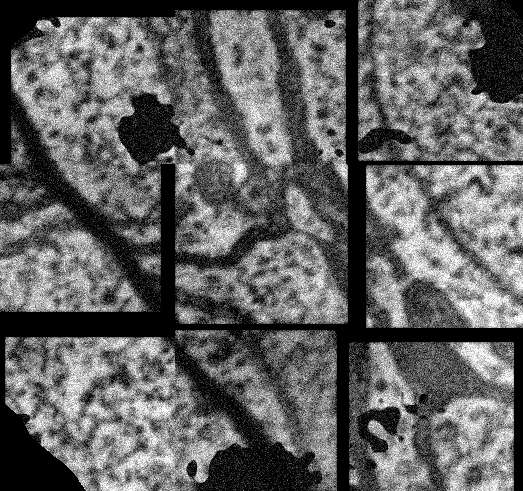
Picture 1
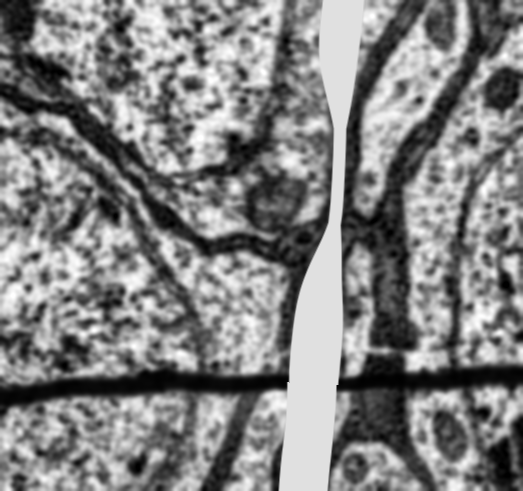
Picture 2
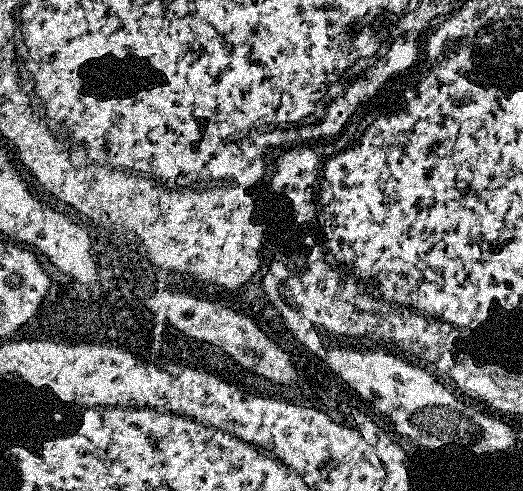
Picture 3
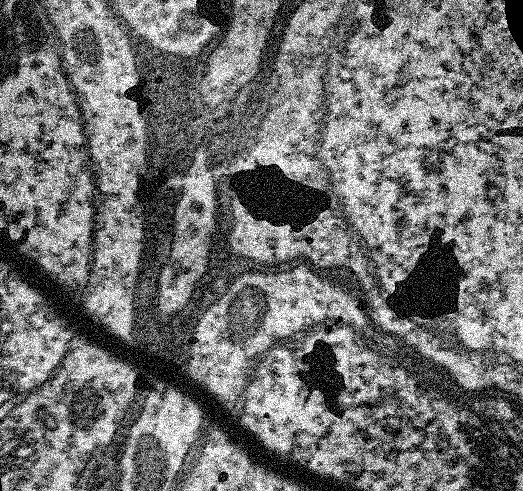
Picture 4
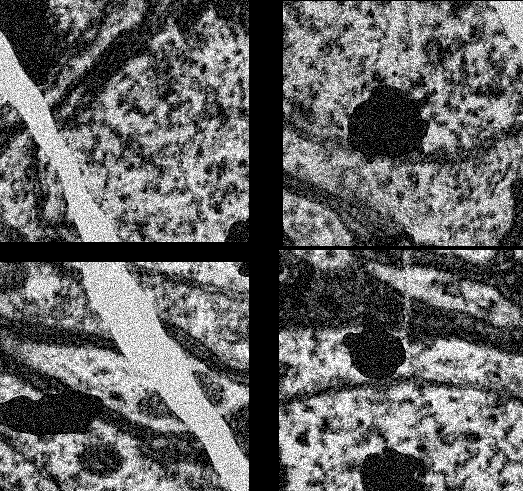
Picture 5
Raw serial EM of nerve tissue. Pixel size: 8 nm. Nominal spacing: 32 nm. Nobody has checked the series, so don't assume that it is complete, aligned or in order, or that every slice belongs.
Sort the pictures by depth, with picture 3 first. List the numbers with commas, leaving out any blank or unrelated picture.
3, 4, 5, 2, 1

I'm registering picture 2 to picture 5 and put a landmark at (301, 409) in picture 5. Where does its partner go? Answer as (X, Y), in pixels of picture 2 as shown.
(480, 395)

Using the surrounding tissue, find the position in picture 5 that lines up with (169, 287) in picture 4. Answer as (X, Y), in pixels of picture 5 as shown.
(509, 321)

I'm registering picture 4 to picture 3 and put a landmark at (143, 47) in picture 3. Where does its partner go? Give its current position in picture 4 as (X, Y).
(451, 81)

